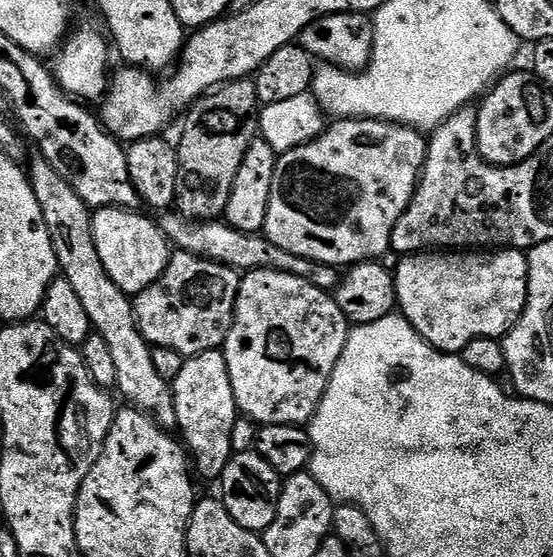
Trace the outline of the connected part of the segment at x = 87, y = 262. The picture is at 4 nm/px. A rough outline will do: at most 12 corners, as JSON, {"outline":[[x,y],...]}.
{"outline":[[43,158],[34,198],[93,329],[117,393],[176,428],[172,385],[154,366],[132,300],[94,246],[93,209]]}

